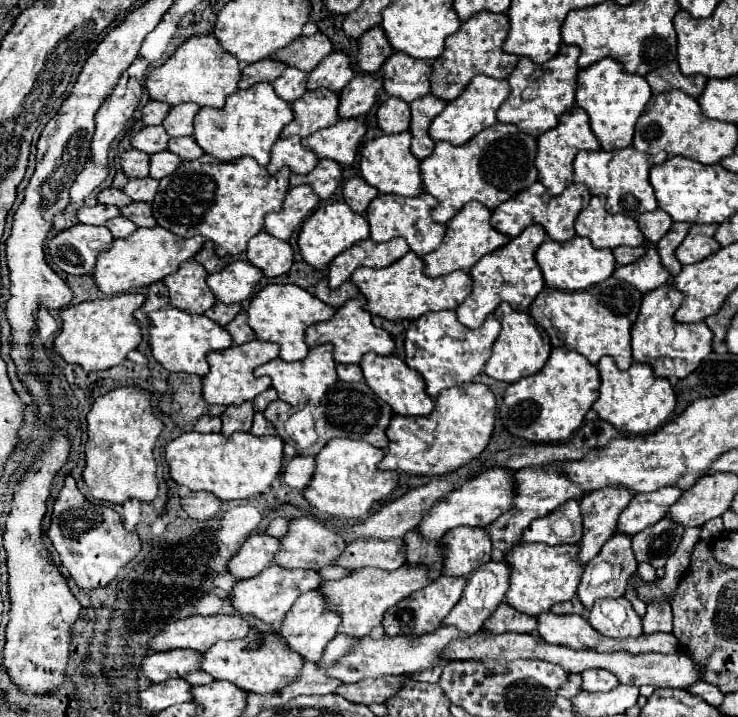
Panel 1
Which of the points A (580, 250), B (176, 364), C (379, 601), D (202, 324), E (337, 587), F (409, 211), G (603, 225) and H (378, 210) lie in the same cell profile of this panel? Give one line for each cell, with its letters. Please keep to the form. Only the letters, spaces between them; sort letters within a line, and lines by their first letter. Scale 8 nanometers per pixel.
A
B D
C E
F H
G

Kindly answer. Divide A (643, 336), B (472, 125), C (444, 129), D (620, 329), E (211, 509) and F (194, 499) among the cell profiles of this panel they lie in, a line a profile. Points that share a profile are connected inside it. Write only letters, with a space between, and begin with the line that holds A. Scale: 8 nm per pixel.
A
B C
D
E F

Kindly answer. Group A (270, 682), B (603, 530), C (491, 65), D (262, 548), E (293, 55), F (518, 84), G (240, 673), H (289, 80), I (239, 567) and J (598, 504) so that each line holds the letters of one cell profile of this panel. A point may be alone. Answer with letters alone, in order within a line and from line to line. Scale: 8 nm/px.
A G
B J
C
D I
E
F
H

